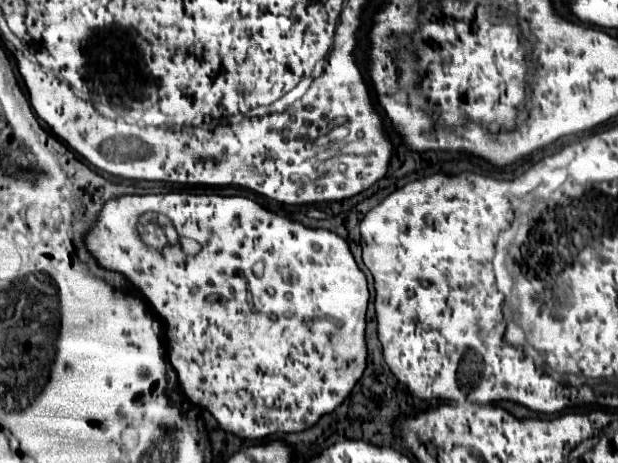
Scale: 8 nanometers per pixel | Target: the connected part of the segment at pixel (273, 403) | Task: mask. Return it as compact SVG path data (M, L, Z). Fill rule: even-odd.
M131 194L131 196L121 196L121 198L111 198L103 204L99 210L93 226L89 232L83 236L85 248L89 254L95 258L95 262L105 268L123 274L139 292L141 296L151 304L151 308L157 312L157 316L165 324L165 336L167 336L167 358L177 372L179 388L183 390L185 398L195 404L205 408L207 412L213 414L217 420L219 428L225 432L231 432L239 438L247 440L263 440L271 434L283 432L283 434L293 434L293 432L303 432L319 422L323 414L333 412L337 406L343 404L343 400L351 394L353 386L357 380L363 376L367 368L367 342L365 342L365 312L369 304L369 288L367 288L367 276L355 266L355 258L349 250L349 244L337 236L331 230L323 228L307 228L297 220L291 220L289 216L281 216L277 212L267 210L259 202L245 198L245 196L217 196L217 194ZM149 210L157 210L159 214L167 214L179 232L179 236L193 238L201 244L199 254L187 256L181 246L167 246L163 250L149 248L137 234L137 220Z

